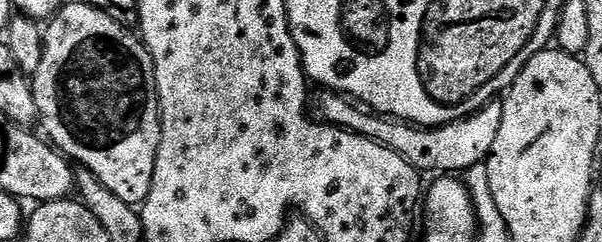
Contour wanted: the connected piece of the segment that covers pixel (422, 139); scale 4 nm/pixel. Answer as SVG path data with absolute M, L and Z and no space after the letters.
M322 90L318 94L316 108L320 112L319 117L327 125L350 130L354 134L374 139L378 143L392 148L424 174L428 174L428 172L462 174L474 166L481 165L489 157L503 119L503 104L500 100L495 100L486 105L484 109L478 110L477 113L452 124L433 128L416 127L362 109L345 95L337 94L334 91Z

